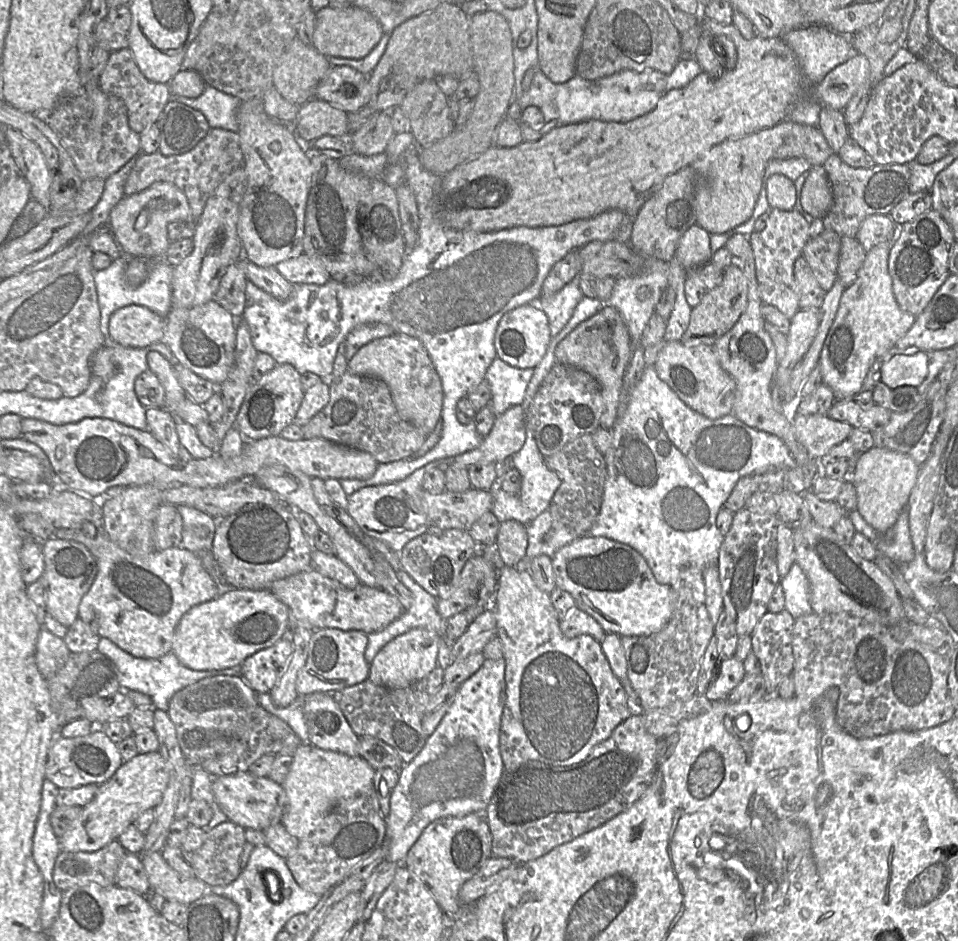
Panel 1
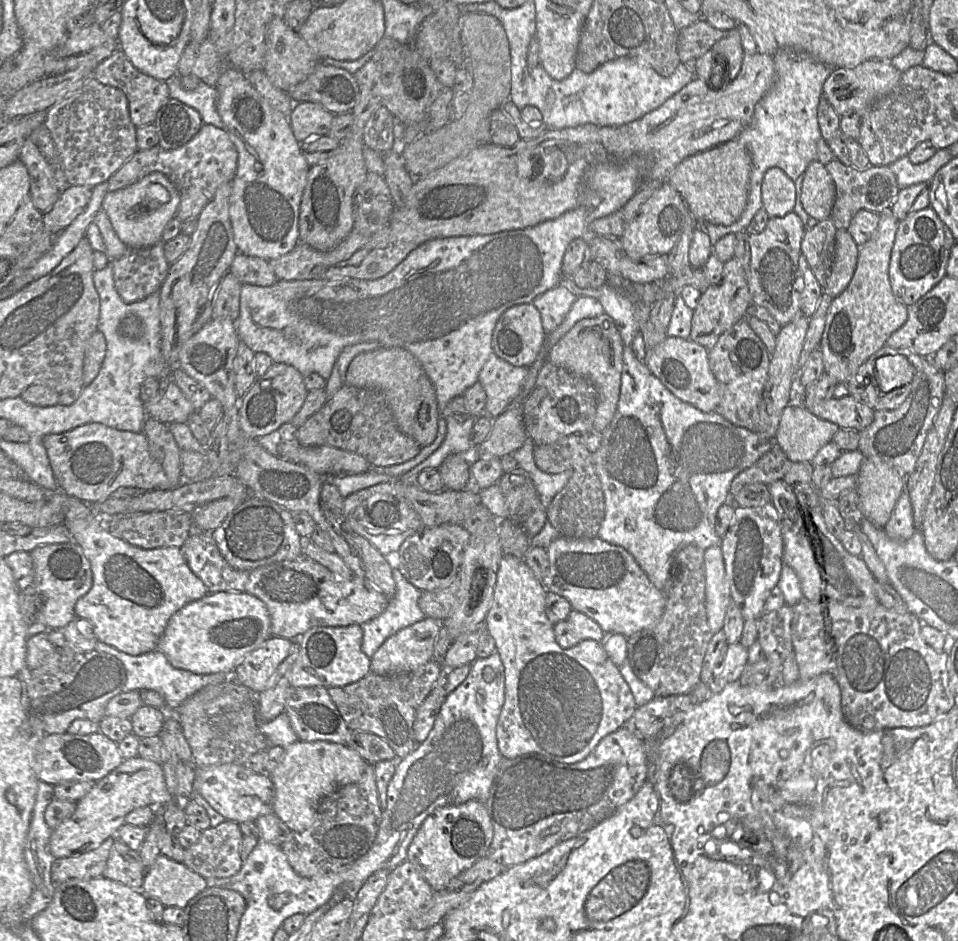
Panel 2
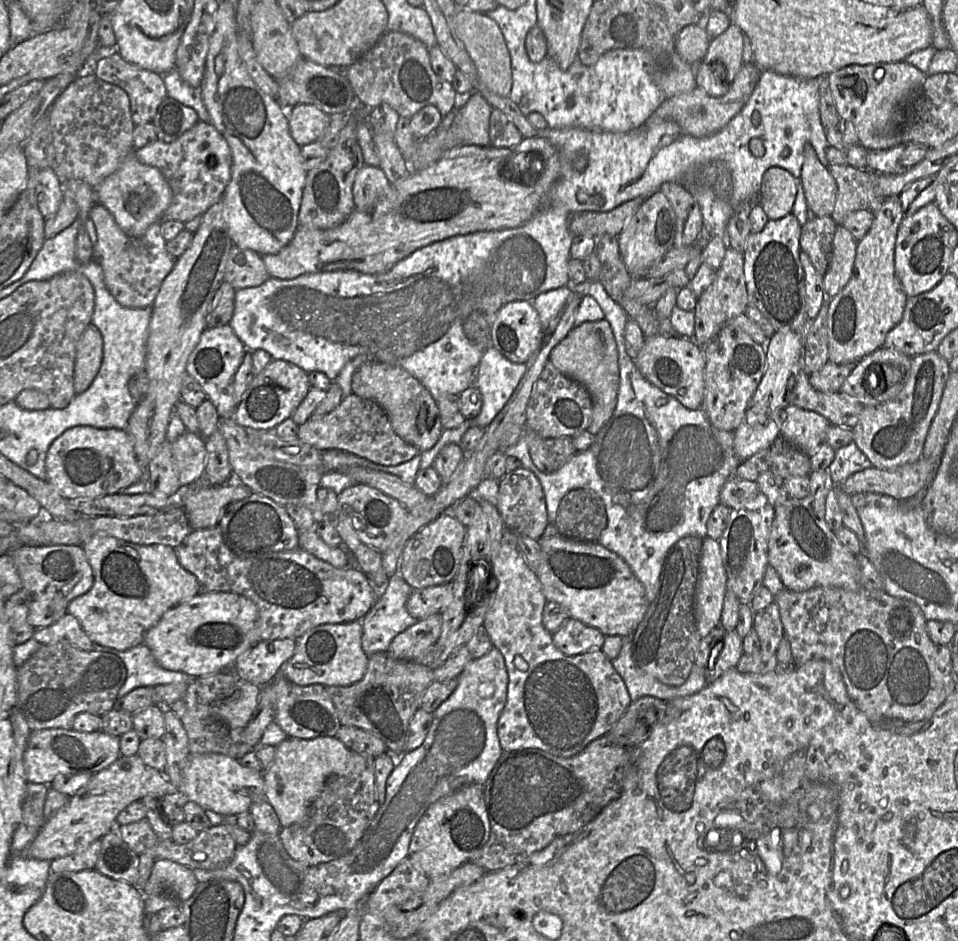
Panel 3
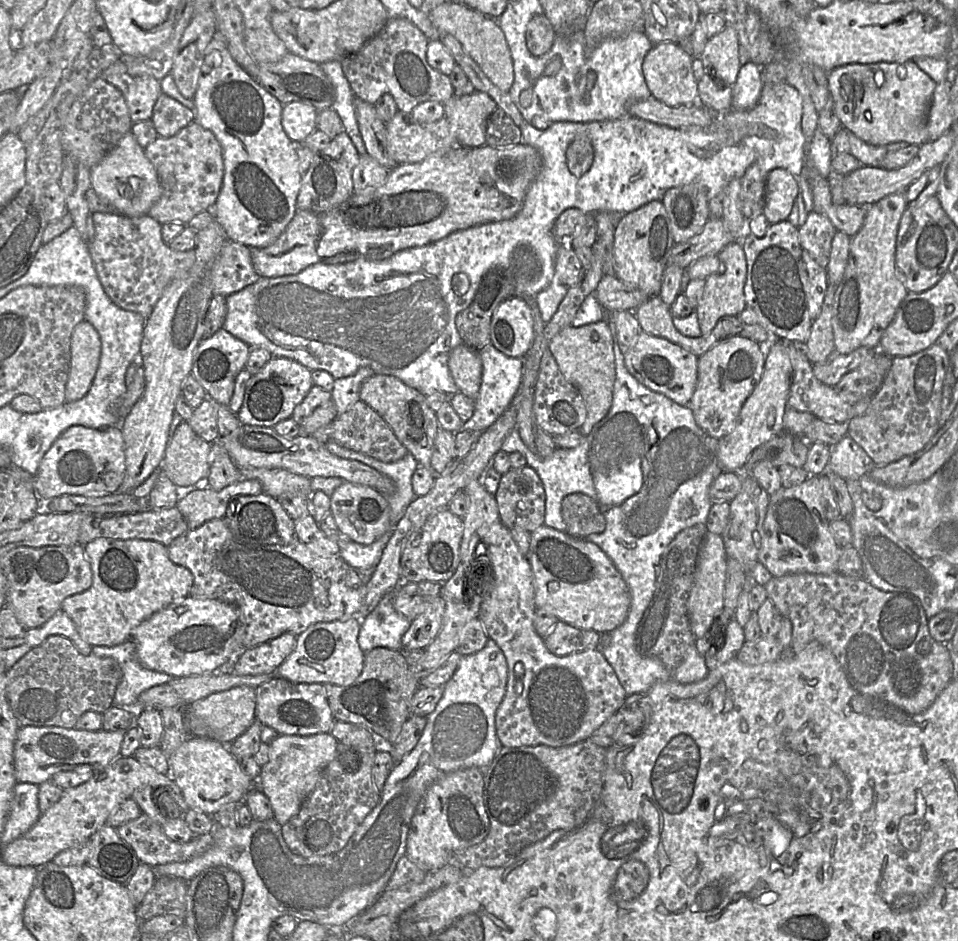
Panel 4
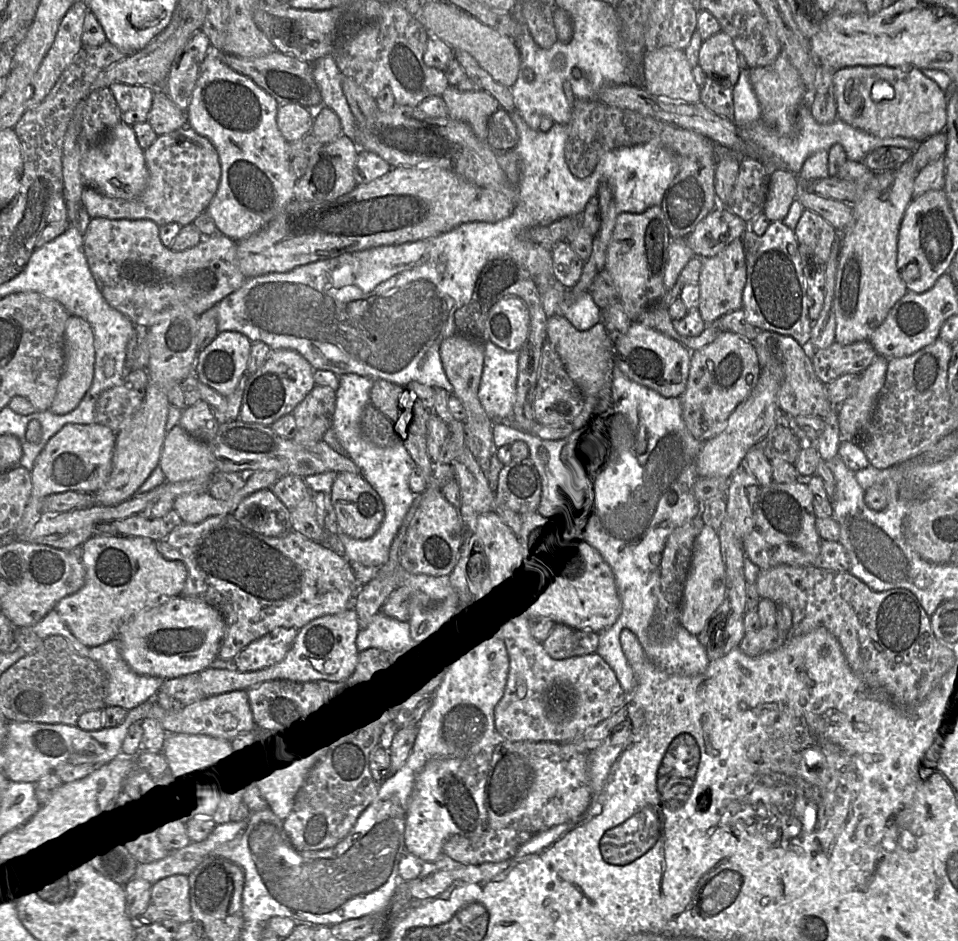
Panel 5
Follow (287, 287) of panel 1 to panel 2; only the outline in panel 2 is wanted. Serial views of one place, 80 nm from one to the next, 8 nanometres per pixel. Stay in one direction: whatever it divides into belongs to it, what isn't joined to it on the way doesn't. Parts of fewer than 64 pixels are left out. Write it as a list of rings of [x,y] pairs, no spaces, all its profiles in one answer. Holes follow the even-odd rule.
[[[238,252],[230,266],[231,272],[242,284],[261,287],[271,286],[278,281],[269,262],[260,257]]]

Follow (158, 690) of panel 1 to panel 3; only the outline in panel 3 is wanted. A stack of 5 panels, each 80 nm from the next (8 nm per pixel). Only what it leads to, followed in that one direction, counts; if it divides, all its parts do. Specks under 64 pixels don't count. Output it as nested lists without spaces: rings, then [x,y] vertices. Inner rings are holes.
[[[93,644],[93,651],[104,652],[117,656],[126,667],[127,677],[120,688],[117,699],[121,699],[129,692],[140,687],[155,687],[174,683],[190,684],[194,678],[183,672],[166,670],[158,665],[150,649],[140,644],[127,651]]]

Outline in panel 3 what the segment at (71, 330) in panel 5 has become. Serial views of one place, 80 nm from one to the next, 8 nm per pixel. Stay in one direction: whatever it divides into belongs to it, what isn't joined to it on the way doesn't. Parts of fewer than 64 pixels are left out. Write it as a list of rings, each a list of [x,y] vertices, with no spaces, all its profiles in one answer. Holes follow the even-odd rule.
[[[92,323],[81,335],[76,347],[76,359],[74,367],[74,389],[76,395],[85,392],[96,378],[103,360],[103,337],[100,331]]]

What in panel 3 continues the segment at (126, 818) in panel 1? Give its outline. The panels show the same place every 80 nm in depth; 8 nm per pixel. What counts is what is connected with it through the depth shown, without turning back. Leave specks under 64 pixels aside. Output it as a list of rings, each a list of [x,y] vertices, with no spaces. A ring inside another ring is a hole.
[[[137,754],[121,755],[110,766],[92,775],[87,785],[78,790],[64,807],[45,821],[26,849],[25,855],[37,860],[53,861],[80,852],[111,830],[116,830],[117,815],[129,804],[148,795],[156,799],[165,799],[180,808],[188,801],[168,780],[165,772],[146,765]]]

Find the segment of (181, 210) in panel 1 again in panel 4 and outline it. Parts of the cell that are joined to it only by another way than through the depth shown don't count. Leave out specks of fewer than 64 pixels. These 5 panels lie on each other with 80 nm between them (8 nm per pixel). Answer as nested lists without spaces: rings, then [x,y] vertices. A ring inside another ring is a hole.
[[[131,131],[90,169],[90,179],[92,189],[101,198],[111,203],[118,213],[127,217],[147,215],[162,195],[162,186],[157,171],[145,156],[144,148],[139,145]]]

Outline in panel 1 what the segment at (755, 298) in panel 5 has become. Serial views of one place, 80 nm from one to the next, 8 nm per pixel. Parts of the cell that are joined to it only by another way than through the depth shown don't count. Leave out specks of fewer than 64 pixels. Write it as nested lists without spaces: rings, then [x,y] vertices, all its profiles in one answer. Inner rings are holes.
[[[771,209],[766,228],[749,235],[760,297],[764,304],[776,307],[790,320],[800,310],[794,265],[803,256],[803,250],[810,239],[809,227],[810,223],[796,210]]]

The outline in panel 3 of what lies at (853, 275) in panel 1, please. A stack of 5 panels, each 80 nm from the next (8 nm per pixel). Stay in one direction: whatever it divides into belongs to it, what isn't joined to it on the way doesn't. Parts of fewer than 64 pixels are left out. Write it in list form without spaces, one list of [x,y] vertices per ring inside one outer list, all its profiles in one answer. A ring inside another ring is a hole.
[[[837,226],[829,267],[824,275],[824,290],[827,297],[838,294],[850,280],[856,257],[857,241],[844,227]]]

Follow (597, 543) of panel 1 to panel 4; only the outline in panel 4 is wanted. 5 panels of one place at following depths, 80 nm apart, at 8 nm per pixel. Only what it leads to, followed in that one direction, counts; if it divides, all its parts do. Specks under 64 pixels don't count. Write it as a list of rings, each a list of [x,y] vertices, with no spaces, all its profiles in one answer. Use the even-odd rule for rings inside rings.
[[[543,524],[530,534],[526,555],[534,576],[536,609],[544,608],[572,626],[609,633],[626,620],[631,595],[621,573],[595,543]]]

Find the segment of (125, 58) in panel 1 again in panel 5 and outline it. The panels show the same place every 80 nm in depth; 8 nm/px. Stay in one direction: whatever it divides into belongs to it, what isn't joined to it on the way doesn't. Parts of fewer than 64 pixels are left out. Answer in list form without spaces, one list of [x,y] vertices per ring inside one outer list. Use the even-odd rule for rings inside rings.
[[[114,83],[110,88],[120,108],[123,122],[134,125],[147,121],[157,88],[124,83]]]

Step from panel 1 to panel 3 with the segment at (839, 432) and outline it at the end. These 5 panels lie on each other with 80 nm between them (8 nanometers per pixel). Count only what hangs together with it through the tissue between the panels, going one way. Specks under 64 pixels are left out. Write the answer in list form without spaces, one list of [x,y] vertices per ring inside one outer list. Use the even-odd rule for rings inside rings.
[[[789,404],[782,413],[780,436],[810,457],[824,442],[830,425],[822,415]]]

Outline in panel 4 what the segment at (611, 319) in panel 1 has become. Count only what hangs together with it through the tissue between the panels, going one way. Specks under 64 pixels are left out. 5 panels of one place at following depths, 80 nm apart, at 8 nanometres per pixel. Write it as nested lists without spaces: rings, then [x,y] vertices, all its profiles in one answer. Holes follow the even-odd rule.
[[[601,320],[580,327],[565,327],[551,339],[548,349],[564,378],[573,384],[582,395],[587,416],[578,431],[586,436],[607,415],[613,400],[616,371],[613,339],[608,322]]]

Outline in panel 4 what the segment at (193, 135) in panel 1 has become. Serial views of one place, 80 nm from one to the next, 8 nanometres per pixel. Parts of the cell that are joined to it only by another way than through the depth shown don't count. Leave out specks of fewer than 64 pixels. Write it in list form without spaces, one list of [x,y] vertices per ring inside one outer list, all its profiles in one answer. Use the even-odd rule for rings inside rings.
[[[162,93],[158,97],[151,121],[159,137],[170,138],[195,121],[194,112]]]

